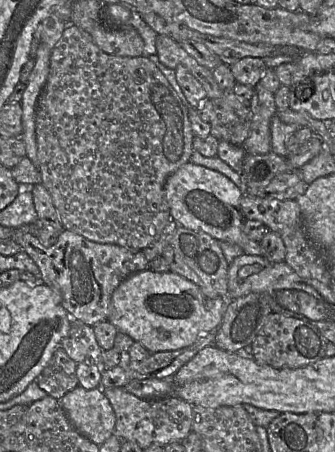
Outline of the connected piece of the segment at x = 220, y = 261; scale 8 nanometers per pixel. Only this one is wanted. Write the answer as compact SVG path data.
M179 225L176 232L168 240L162 255L169 265L169 271L196 284L202 293L210 298L228 298L228 268L220 241L210 235L194 231Z

